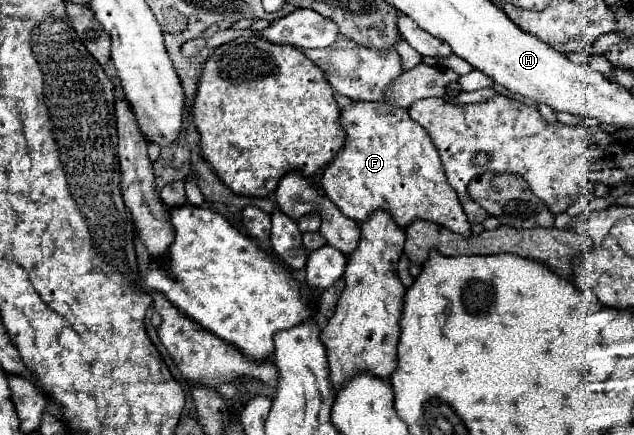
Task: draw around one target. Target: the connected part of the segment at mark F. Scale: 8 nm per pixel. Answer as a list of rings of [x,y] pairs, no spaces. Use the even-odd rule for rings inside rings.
[[[351,100],[351,106],[341,108],[339,124],[345,130],[347,140],[335,160],[325,166],[321,188],[343,214],[355,222],[363,222],[367,214],[383,208],[391,212],[393,220],[401,228],[423,218],[457,234],[471,234],[471,224],[467,222],[455,190],[445,178],[435,144],[423,126],[411,120],[407,108],[399,108],[389,102]]]

